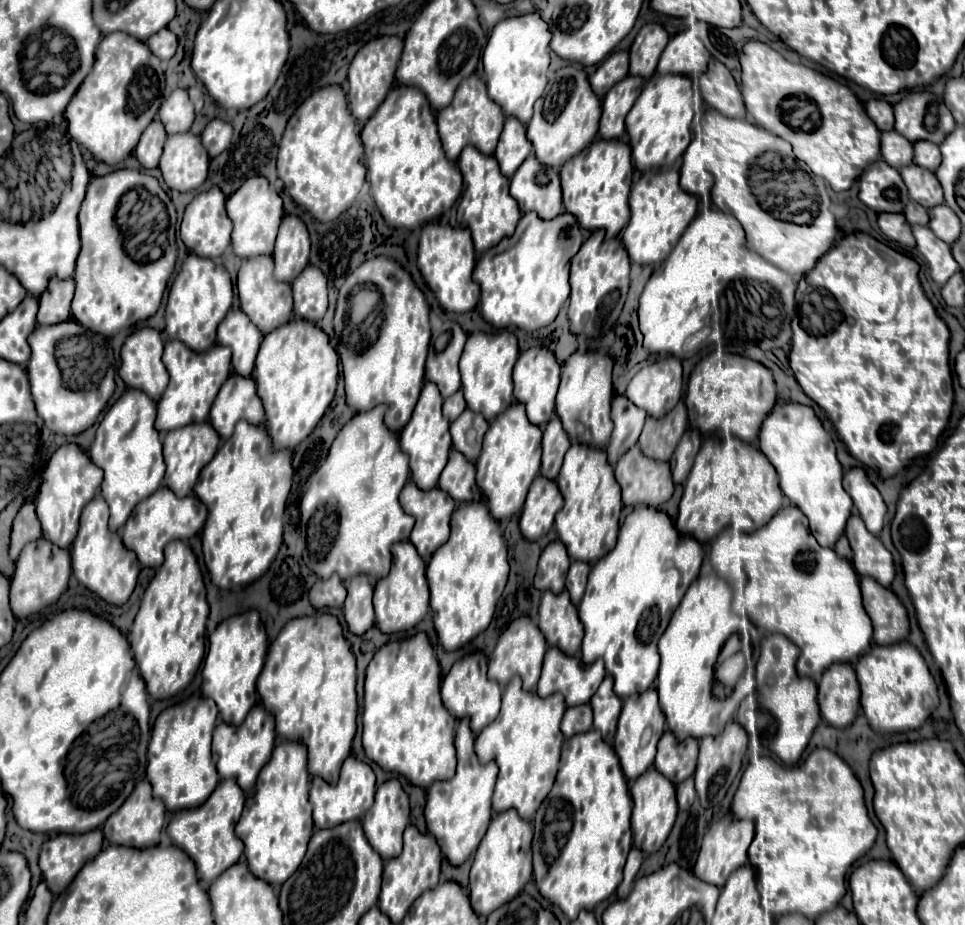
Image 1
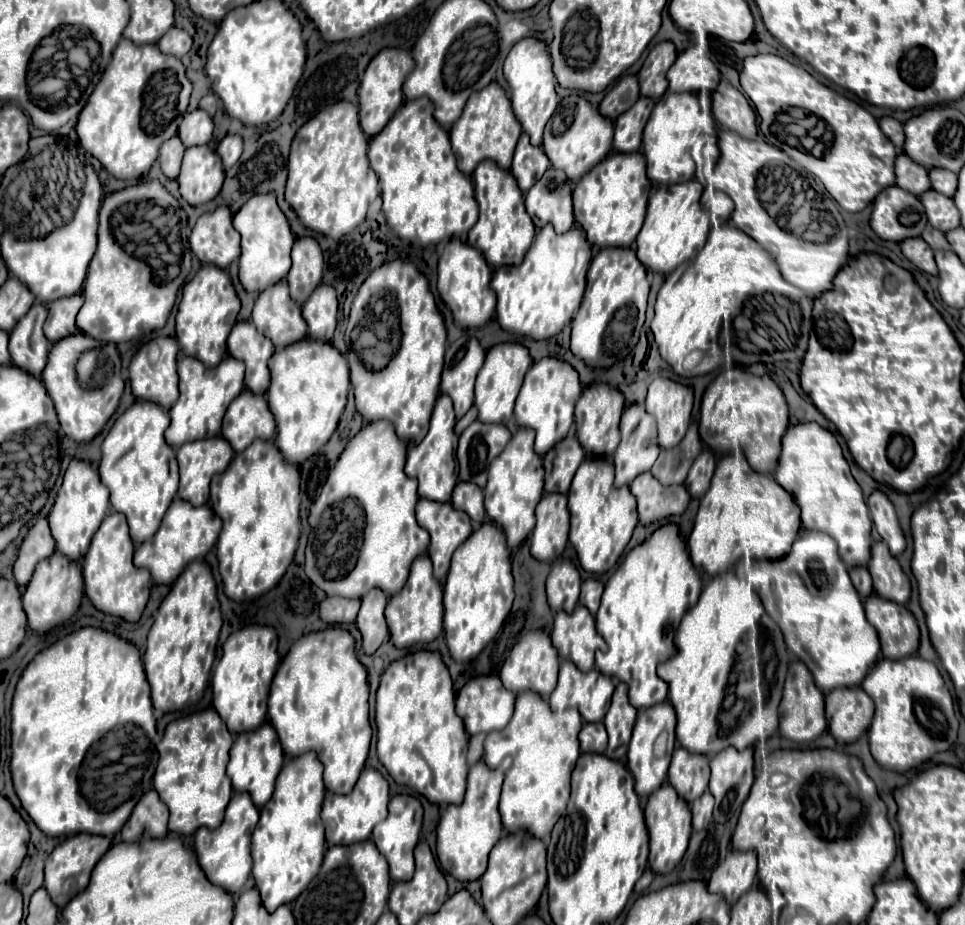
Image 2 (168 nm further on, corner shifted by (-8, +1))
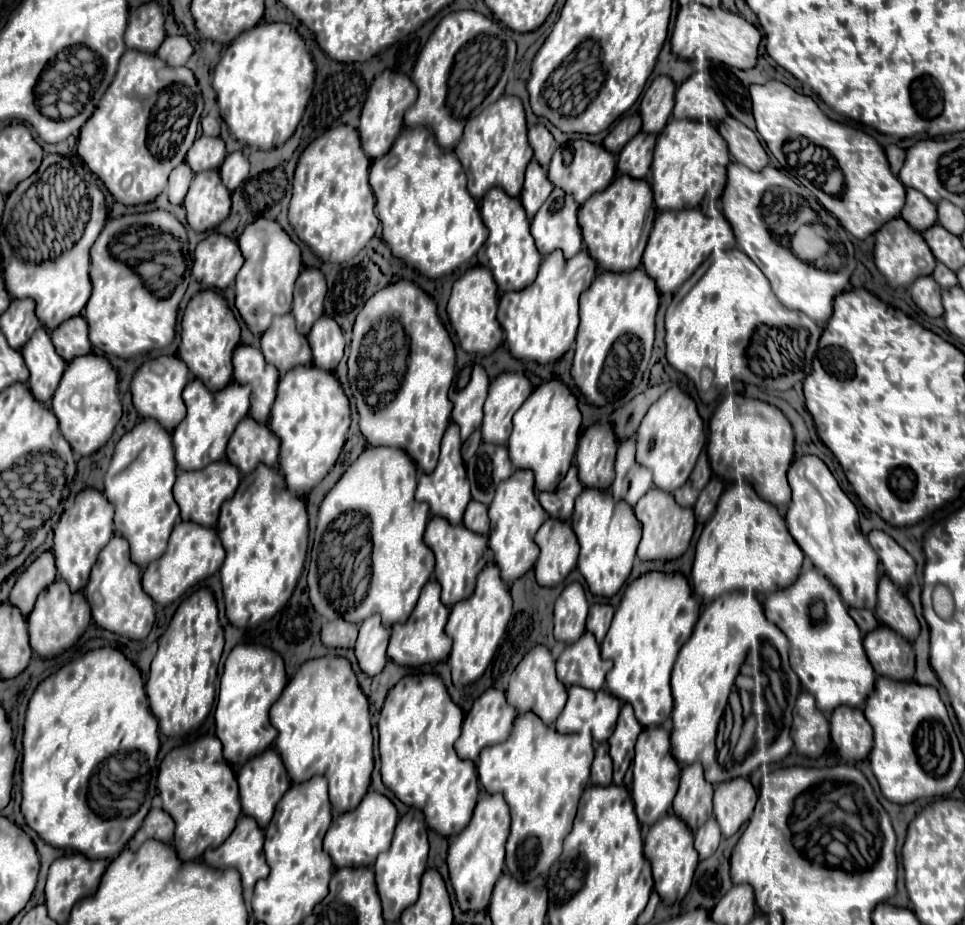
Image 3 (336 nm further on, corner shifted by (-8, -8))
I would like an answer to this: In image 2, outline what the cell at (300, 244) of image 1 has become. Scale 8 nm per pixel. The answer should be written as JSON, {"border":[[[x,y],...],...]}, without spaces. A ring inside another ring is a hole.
{"border":[[[298,237],[292,247],[292,267],[286,275],[290,295],[300,305],[310,297],[322,279],[324,259],[322,249],[314,237]]]}

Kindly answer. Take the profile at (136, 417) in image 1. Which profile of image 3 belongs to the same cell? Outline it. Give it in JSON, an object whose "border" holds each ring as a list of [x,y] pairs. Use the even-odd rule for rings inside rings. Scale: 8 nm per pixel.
{"border":[[[142,420],[116,444],[114,458],[104,478],[104,496],[114,506],[116,532],[130,542],[132,562],[142,570],[166,552],[168,538],[178,522],[180,510],[172,494],[174,482],[176,460],[170,434],[156,420]]]}

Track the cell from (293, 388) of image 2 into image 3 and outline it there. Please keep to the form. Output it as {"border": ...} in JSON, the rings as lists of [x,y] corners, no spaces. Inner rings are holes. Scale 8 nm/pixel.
{"border":[[[296,366],[296,370],[284,374],[278,384],[278,396],[272,406],[268,428],[280,438],[280,472],[286,478],[288,490],[298,498],[306,496],[336,464],[350,428],[350,404],[336,376],[324,374],[324,370],[316,370],[316,366]]]}

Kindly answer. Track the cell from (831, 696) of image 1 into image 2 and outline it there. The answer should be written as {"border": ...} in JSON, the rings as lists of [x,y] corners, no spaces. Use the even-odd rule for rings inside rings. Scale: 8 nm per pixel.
{"border":[[[840,687],[826,695],[828,731],[840,743],[856,741],[870,725],[872,699],[862,687]]]}

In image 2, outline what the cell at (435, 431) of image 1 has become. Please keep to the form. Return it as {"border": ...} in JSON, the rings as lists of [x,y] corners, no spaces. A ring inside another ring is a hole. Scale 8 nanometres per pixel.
{"border":[[[440,395],[436,399],[432,417],[430,417],[430,429],[424,435],[420,443],[412,443],[408,447],[408,463],[406,463],[406,473],[410,477],[418,479],[418,495],[434,501],[450,501],[452,489],[458,483],[458,471],[456,471],[456,441],[458,435],[454,433],[454,409],[452,409],[452,399],[448,395]]]}

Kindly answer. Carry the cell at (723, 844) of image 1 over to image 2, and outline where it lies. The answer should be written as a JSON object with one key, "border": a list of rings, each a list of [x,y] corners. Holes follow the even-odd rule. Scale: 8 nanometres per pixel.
{"border":[[[728,849],[722,863],[710,875],[708,891],[720,893],[730,905],[740,893],[746,893],[756,883],[756,853]]]}

